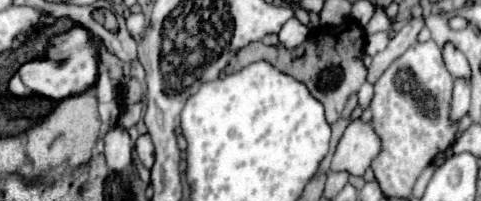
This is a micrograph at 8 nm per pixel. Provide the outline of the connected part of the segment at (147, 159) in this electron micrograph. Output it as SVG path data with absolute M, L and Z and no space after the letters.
M149 134L139 136L139 140L135 142L135 150L137 150L137 156L139 156L139 160L143 162L143 166L145 166L147 170L151 170L151 166L153 166L153 162L155 162L155 150L153 150L153 142L151 142Z

